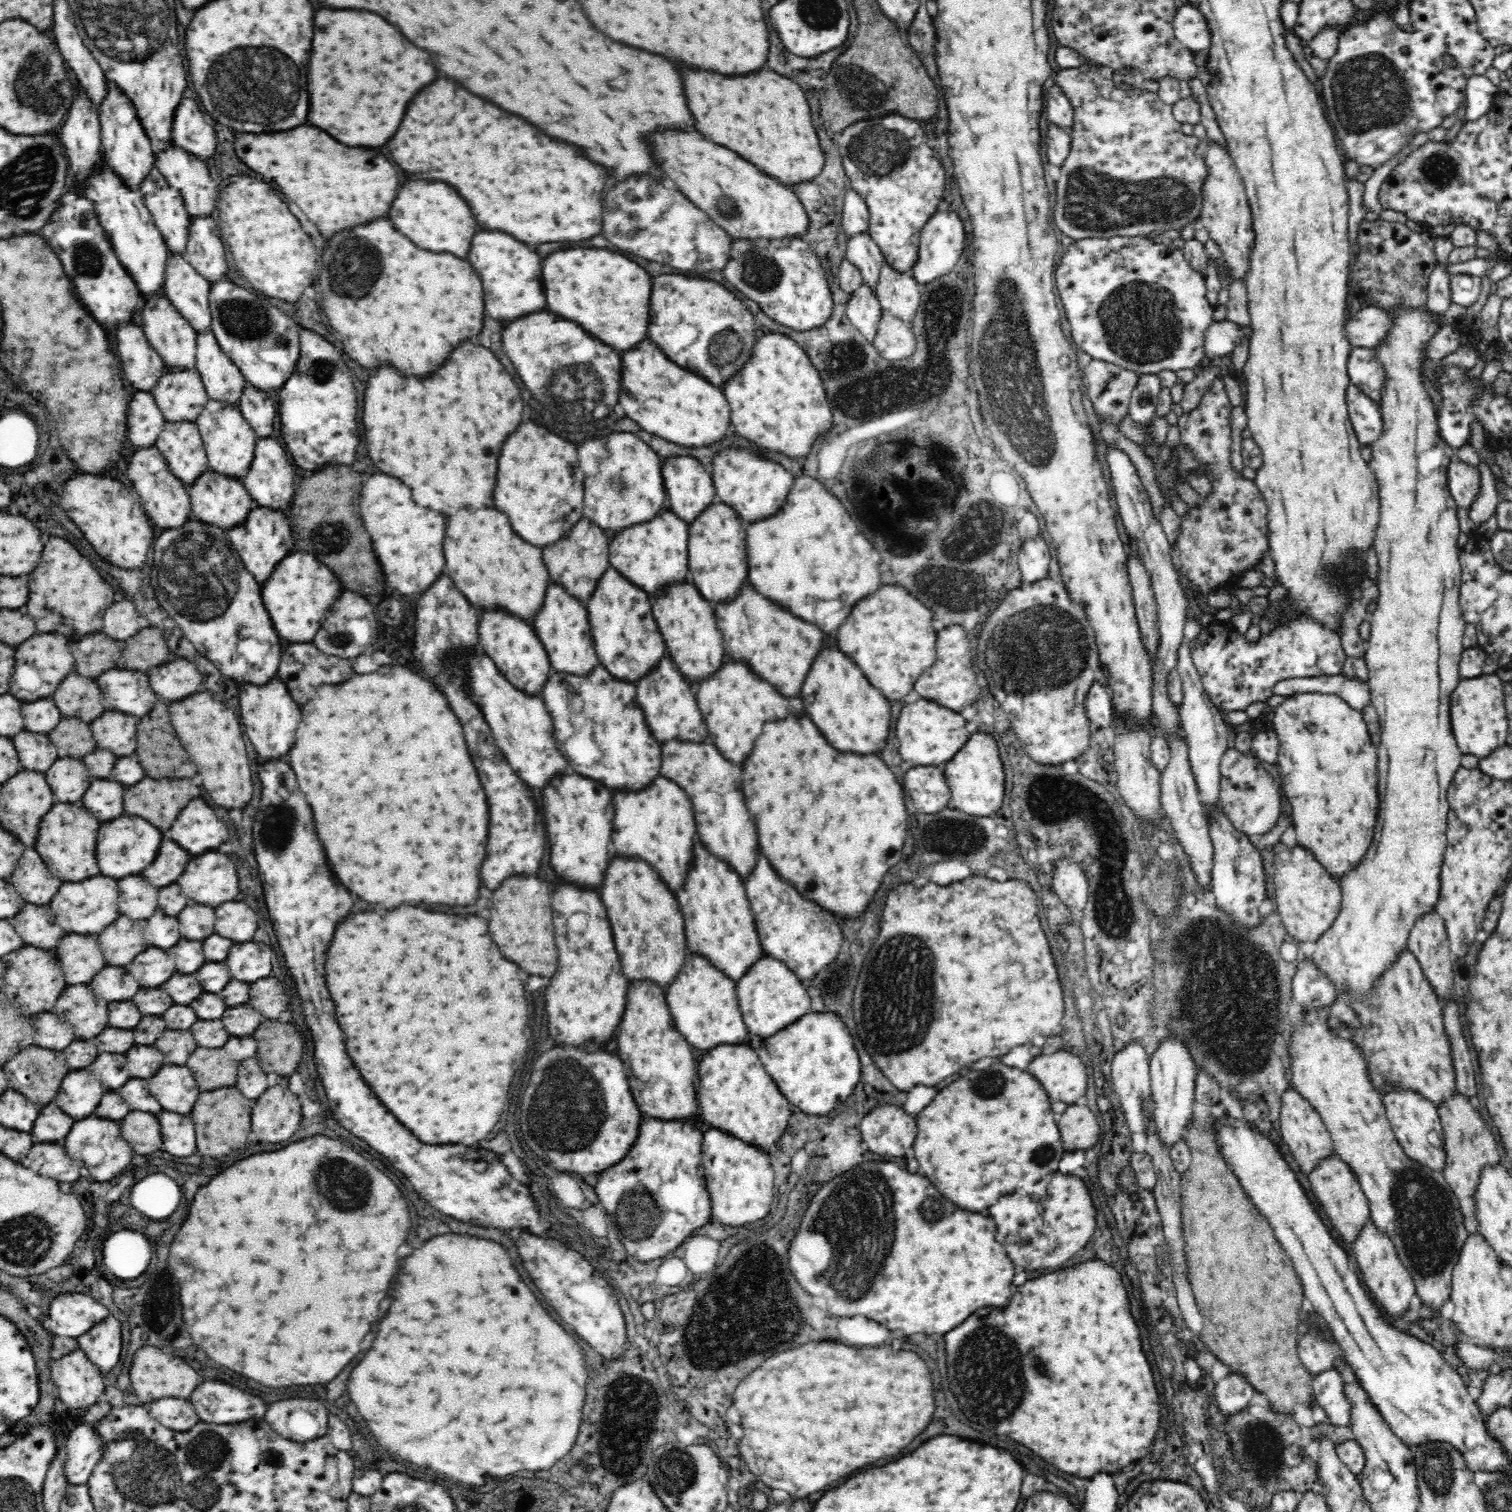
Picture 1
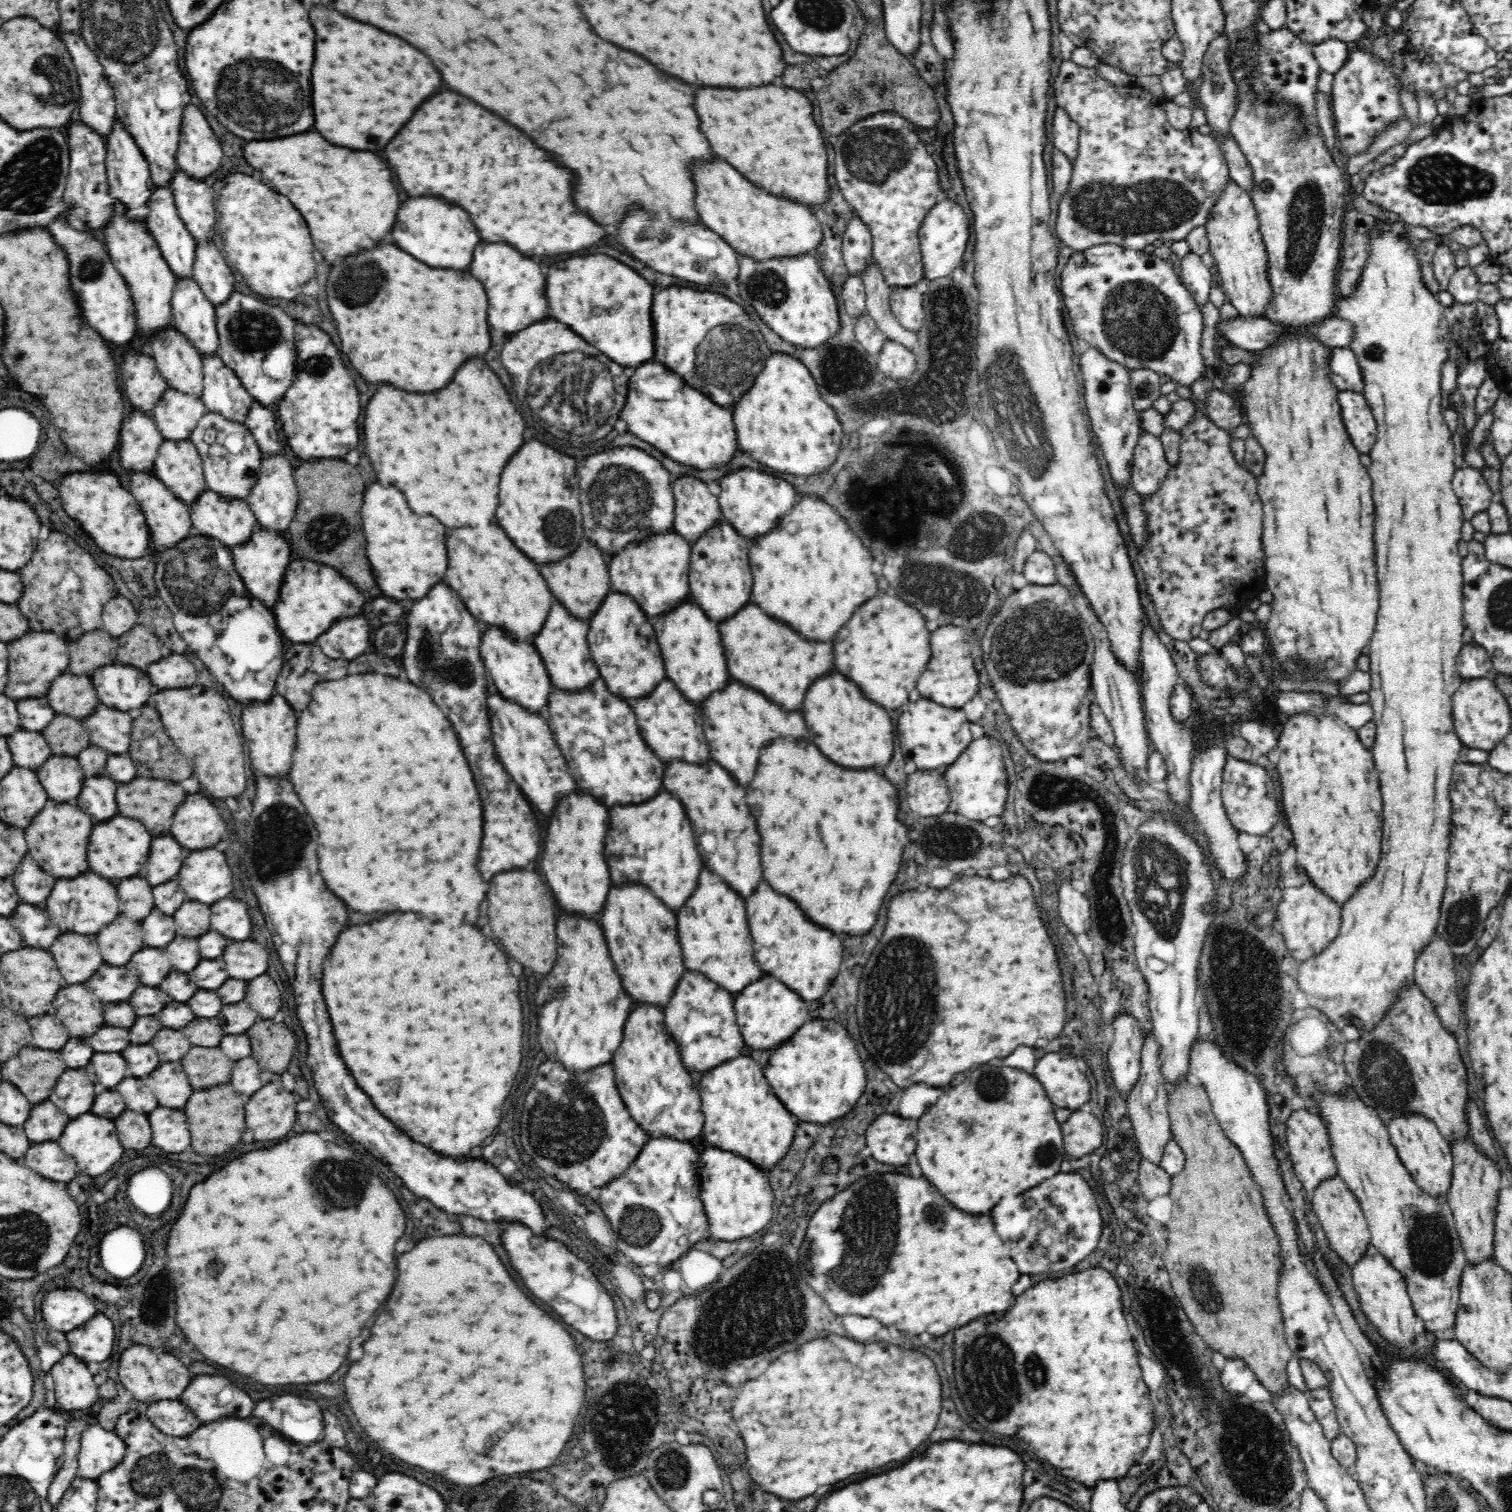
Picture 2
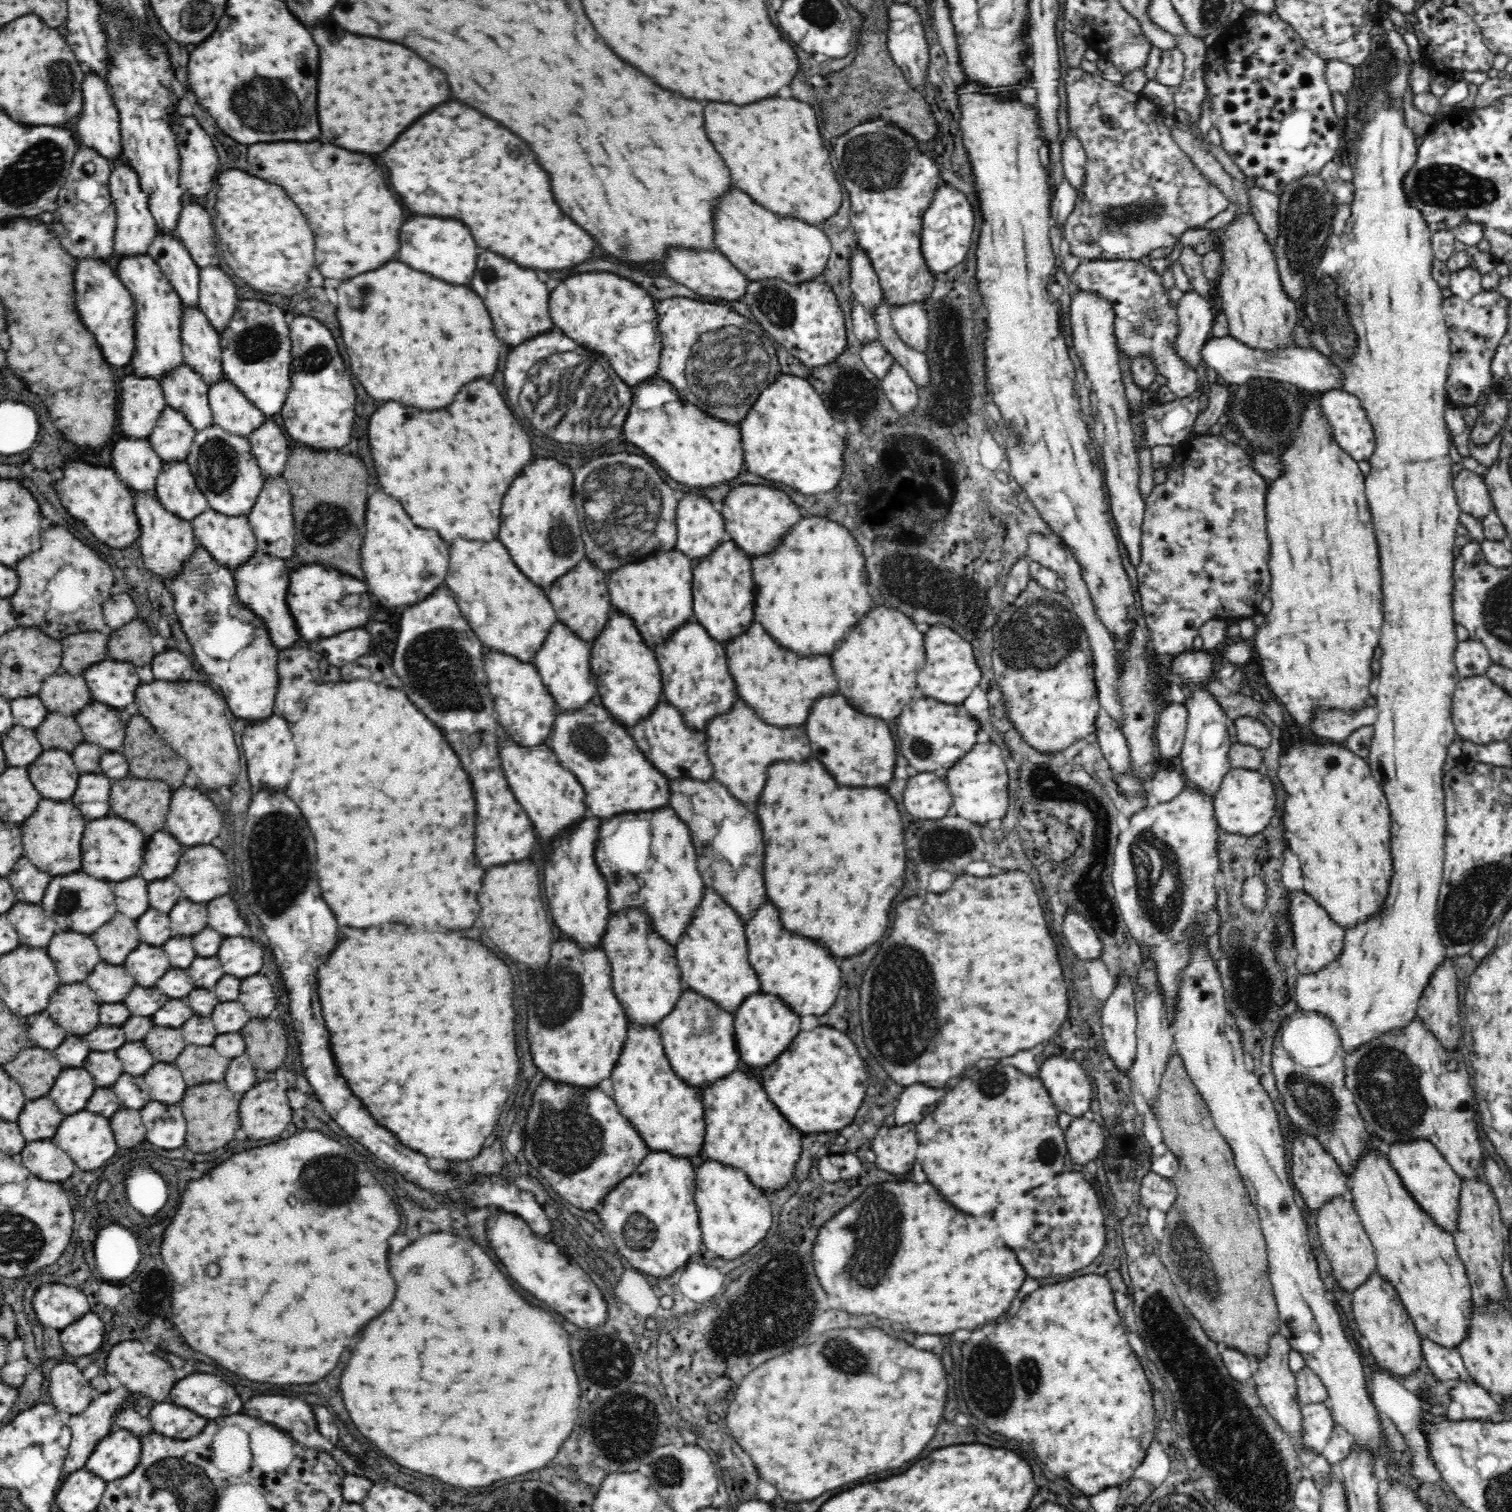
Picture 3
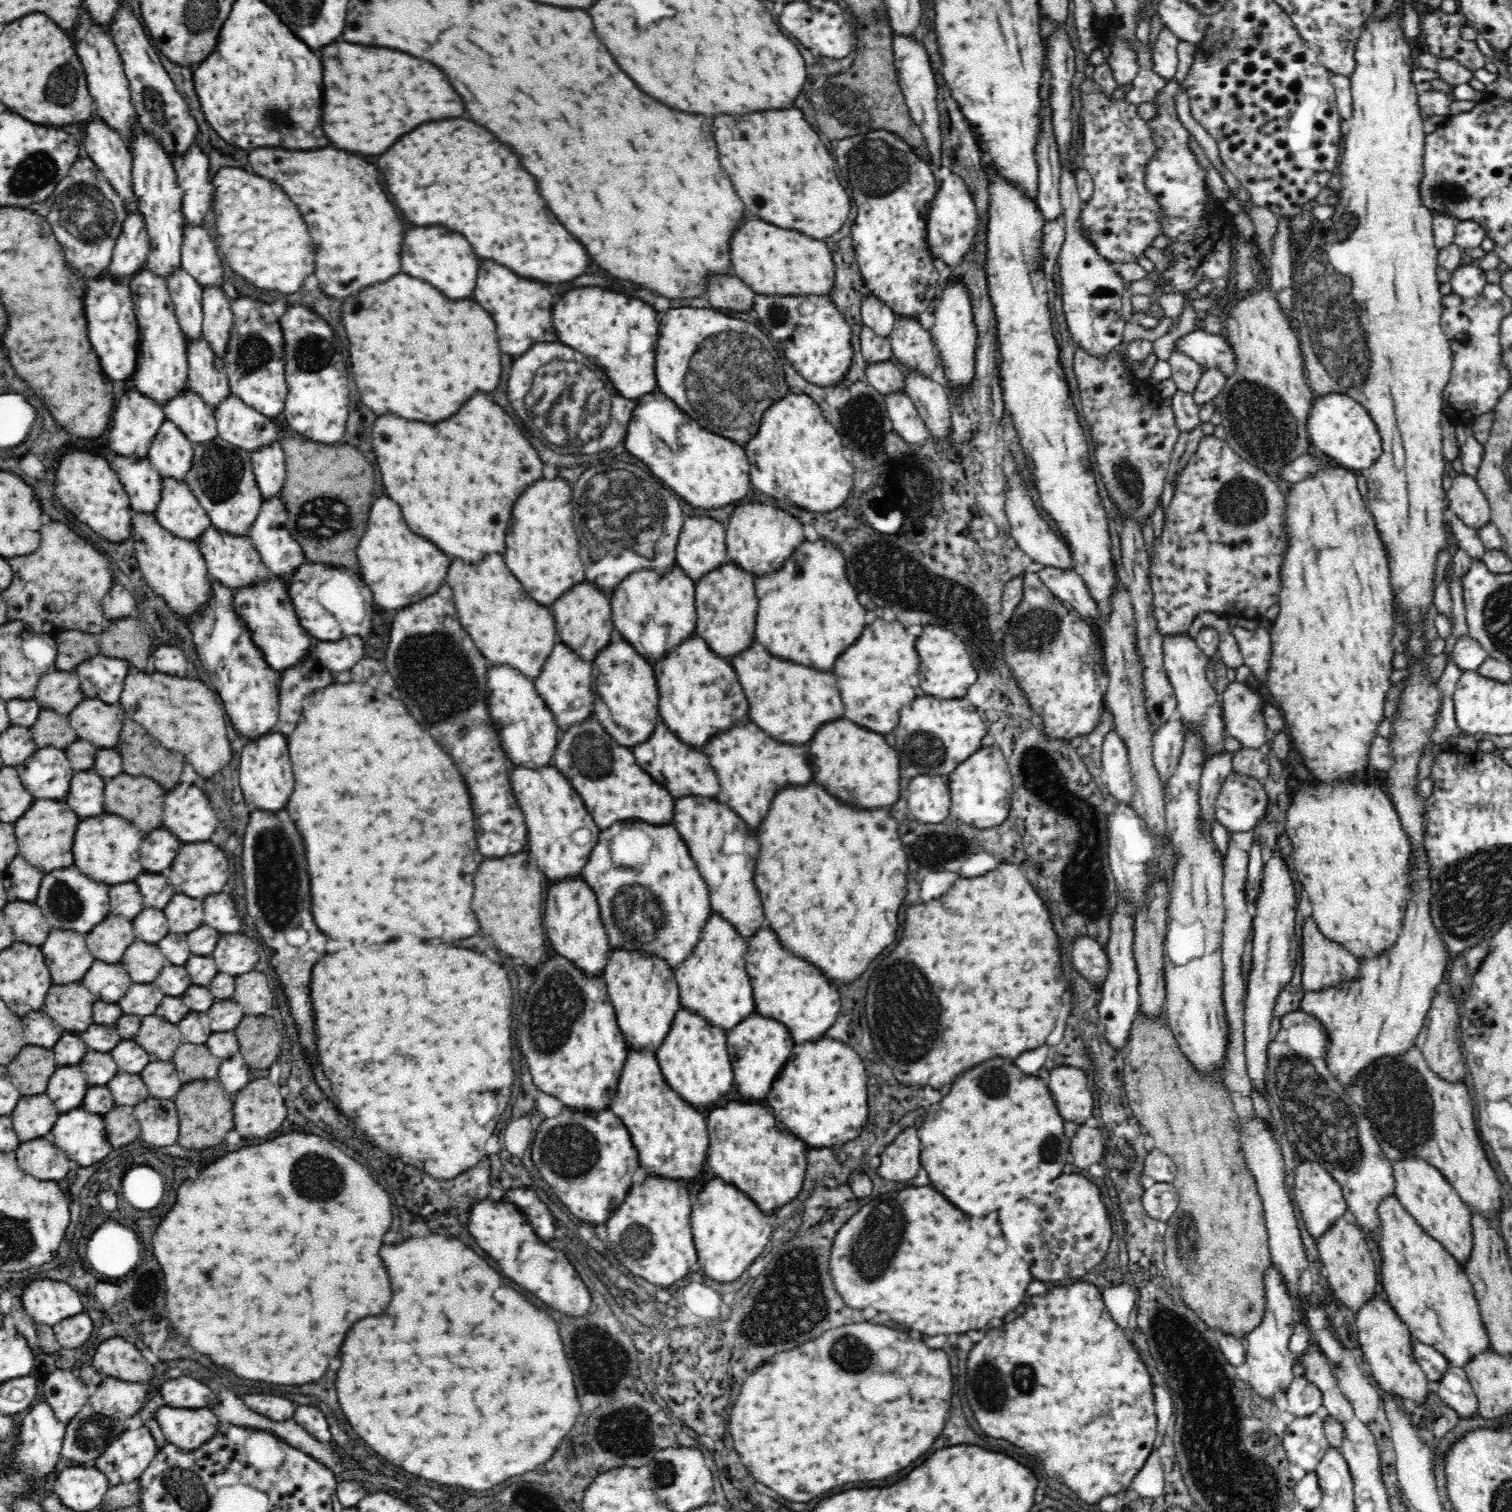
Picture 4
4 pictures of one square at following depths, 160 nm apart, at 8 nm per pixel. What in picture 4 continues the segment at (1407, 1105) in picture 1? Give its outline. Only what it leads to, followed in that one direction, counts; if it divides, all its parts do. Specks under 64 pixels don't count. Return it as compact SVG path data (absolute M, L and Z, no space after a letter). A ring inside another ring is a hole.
M1410 1157L1393 1163L1393 1177L1395 1178L1395 1194L1400 1205L1412 1215L1412 1219L1422 1227L1424 1233L1432 1239L1436 1239L1448 1254L1452 1255L1460 1267L1465 1268L1465 1264L1472 1254L1473 1228L1471 1214L1464 1201L1460 1199L1456 1189L1446 1179L1444 1175L1432 1165L1420 1157Z

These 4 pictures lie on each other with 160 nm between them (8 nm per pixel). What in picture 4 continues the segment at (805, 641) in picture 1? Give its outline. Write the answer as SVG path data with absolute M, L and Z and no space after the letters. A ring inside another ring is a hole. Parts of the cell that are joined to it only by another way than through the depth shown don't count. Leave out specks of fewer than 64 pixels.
M758 642L728 661L734 666L750 702L750 718L774 740L808 744L820 726L844 718L844 704L832 672L816 672L812 668L770 656L768 650Z

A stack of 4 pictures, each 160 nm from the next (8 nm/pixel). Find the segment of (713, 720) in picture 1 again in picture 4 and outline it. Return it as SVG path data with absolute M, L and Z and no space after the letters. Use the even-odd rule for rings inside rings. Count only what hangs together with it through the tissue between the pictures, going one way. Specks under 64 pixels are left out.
M744 722L728 732L720 732L712 737L700 750L708 757L720 782L719 802L732 808L746 824L750 834L756 838L756 828L770 810L772 798L780 788L788 784L804 786L812 780L812 756L810 748L780 744L774 738L766 736L756 724Z

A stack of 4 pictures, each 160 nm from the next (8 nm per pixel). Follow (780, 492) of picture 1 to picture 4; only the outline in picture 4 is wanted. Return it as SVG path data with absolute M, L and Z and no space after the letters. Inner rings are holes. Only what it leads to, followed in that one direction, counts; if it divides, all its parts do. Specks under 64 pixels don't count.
M747 503L737 507L725 527L725 543L730 563L761 577L782 568L792 552L805 541L803 524L793 515L767 503Z

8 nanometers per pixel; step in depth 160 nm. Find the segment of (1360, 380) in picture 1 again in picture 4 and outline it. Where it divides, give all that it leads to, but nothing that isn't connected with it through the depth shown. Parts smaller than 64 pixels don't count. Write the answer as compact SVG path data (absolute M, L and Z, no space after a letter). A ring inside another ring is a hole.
M1196 329L1178 338L1174 347L1174 352L1180 352L1206 367L1220 368L1226 372L1226 377L1230 377L1236 370L1233 349L1220 335Z

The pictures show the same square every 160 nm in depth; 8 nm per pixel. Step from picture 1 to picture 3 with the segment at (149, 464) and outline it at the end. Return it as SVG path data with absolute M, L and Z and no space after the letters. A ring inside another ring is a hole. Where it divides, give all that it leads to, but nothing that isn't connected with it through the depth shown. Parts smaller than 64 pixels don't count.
M135 493L134 512L140 525L138 545L144 568L161 580L173 579L195 555L198 542L191 522L166 511L160 501L148 493Z

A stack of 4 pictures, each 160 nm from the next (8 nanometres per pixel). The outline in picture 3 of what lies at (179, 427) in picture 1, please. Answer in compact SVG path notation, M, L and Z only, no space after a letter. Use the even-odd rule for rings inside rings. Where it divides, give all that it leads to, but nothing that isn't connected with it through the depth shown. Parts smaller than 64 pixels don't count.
M187 461L163 463L155 482L156 499L166 511L192 522L209 508L206 497L196 486Z

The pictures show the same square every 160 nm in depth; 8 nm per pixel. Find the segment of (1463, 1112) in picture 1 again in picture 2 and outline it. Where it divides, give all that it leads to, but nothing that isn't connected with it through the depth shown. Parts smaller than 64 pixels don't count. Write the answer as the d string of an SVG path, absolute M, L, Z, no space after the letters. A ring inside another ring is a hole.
M1472 1138L1451 1144L1453 1156L1452 1182L1447 1192L1447 1201L1452 1211L1452 1218L1458 1231L1464 1256L1468 1265L1477 1265L1484 1261L1494 1261L1494 1233L1496 1207L1502 1188L1500 1170L1494 1161L1482 1155Z

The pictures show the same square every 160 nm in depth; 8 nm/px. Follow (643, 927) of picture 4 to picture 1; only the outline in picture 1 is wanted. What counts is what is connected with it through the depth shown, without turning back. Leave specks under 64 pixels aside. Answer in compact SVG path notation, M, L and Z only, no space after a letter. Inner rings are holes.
M658 778L654 786L640 792L614 792L614 832L612 848L614 856L636 856L646 860L656 873L678 892L688 876L688 864L692 862L696 822L692 804L686 792L666 778Z

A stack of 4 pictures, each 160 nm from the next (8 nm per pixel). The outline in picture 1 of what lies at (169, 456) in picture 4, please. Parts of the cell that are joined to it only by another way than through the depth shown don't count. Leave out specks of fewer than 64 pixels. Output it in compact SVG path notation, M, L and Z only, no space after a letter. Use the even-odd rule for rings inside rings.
M167 370L151 390L165 423L196 422L209 401L198 371Z

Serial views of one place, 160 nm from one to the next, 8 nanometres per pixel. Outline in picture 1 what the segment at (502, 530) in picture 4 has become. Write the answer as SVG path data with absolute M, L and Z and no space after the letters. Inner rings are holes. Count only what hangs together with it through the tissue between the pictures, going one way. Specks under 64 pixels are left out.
M464 342L462 346L458 346L454 352L452 352L452 356L448 358L448 362L436 372L436 374L432 374L430 378L414 378L414 376L400 376L392 366L382 366L382 368L378 368L374 374L372 374L372 378L368 380L368 388L366 388L366 396L364 396L364 410L362 410L362 418L364 418L364 426L366 426L366 448L368 448L368 456L374 460L374 464L376 464L376 468L378 468L378 472L382 472L382 474L388 474L388 476L396 476L396 478L400 478L410 490L412 490L412 496L414 496L414 500L416 500L416 504L420 504L422 508L432 508L432 510L436 510L436 512L442 512L442 514L446 514L446 516L452 516L452 514L456 514L460 508L464 510L464 508L488 508L488 504L492 504L492 502L486 502L486 500L492 500L492 488L496 486L496 468L498 468L498 456L500 456L500 448L502 448L502 442L512 434L512 432L516 432L516 428L518 428L518 424L520 424L520 418L522 418L522 398L520 398L520 390L518 390L518 386L514 384L514 380L510 378L510 374L504 370L504 366L498 362L498 358L488 350L488 348L484 348L484 346L474 346L472 342Z

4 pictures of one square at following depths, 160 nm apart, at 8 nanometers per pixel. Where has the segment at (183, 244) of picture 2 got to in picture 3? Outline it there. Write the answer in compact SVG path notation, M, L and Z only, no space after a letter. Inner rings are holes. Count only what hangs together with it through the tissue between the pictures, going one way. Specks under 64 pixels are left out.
M157 235L147 252L172 287L182 303L182 308L199 306L200 269L188 255L179 237Z

